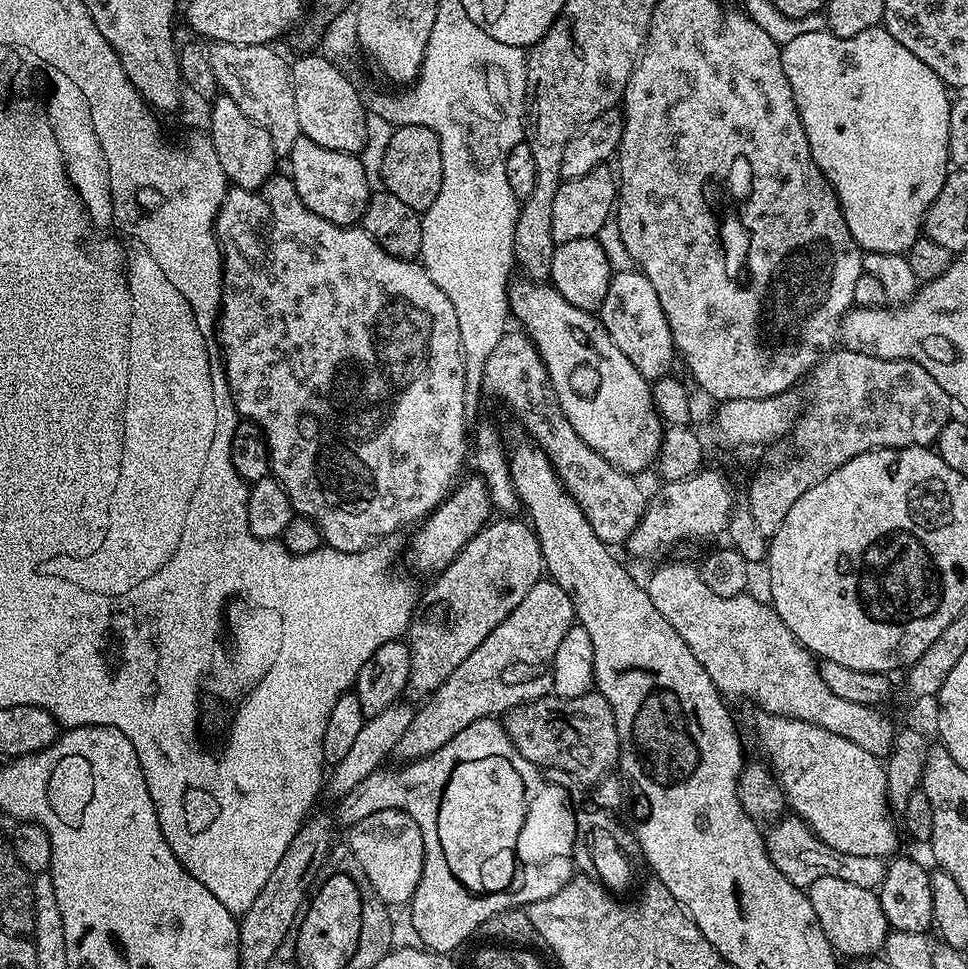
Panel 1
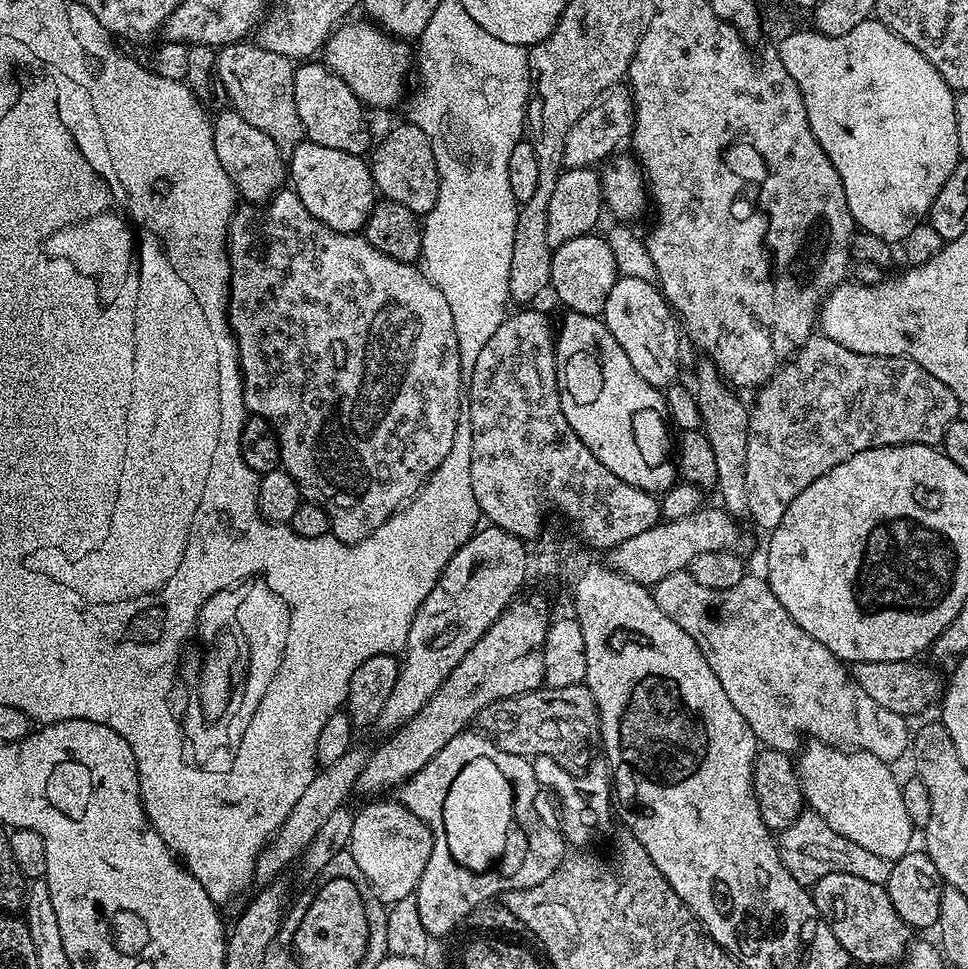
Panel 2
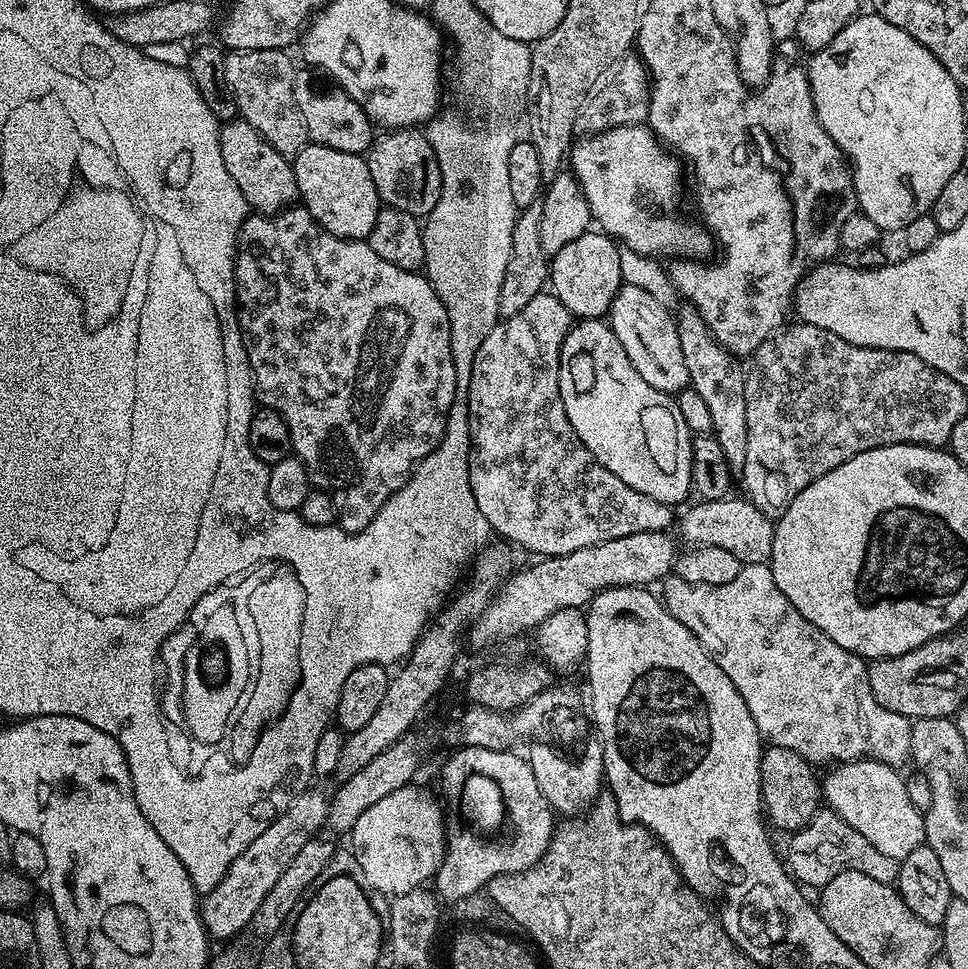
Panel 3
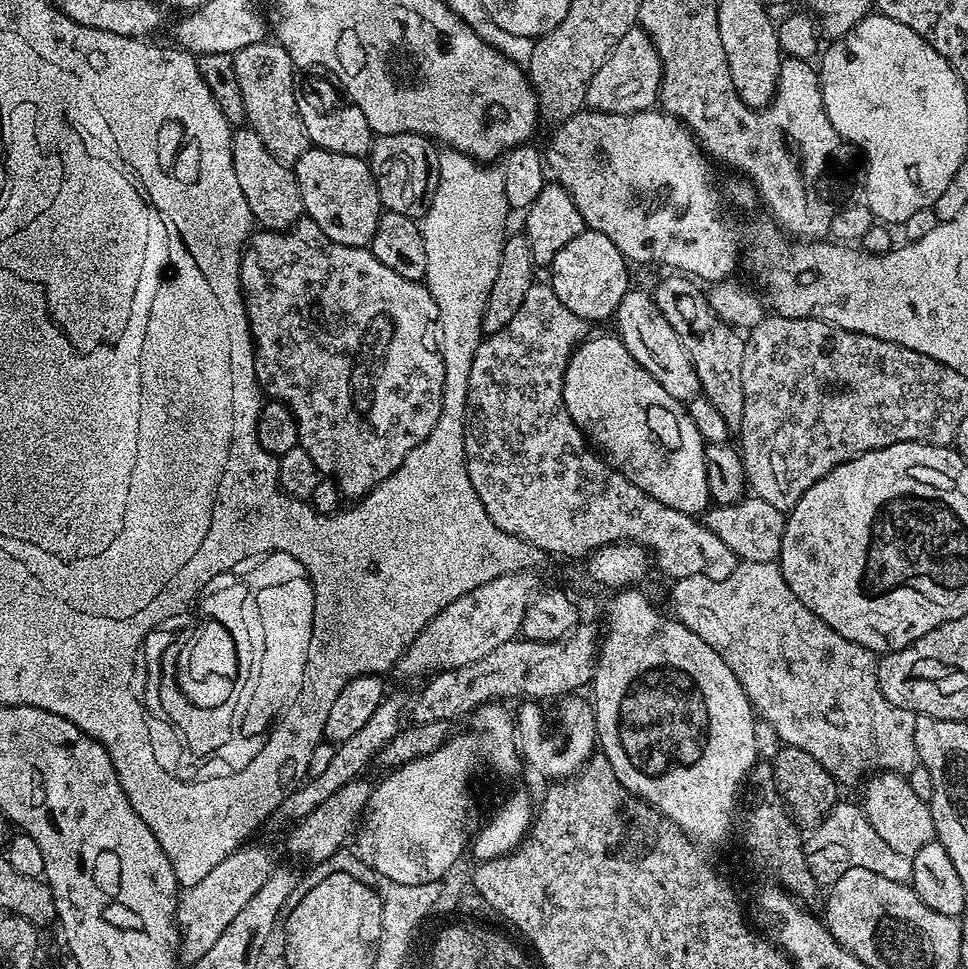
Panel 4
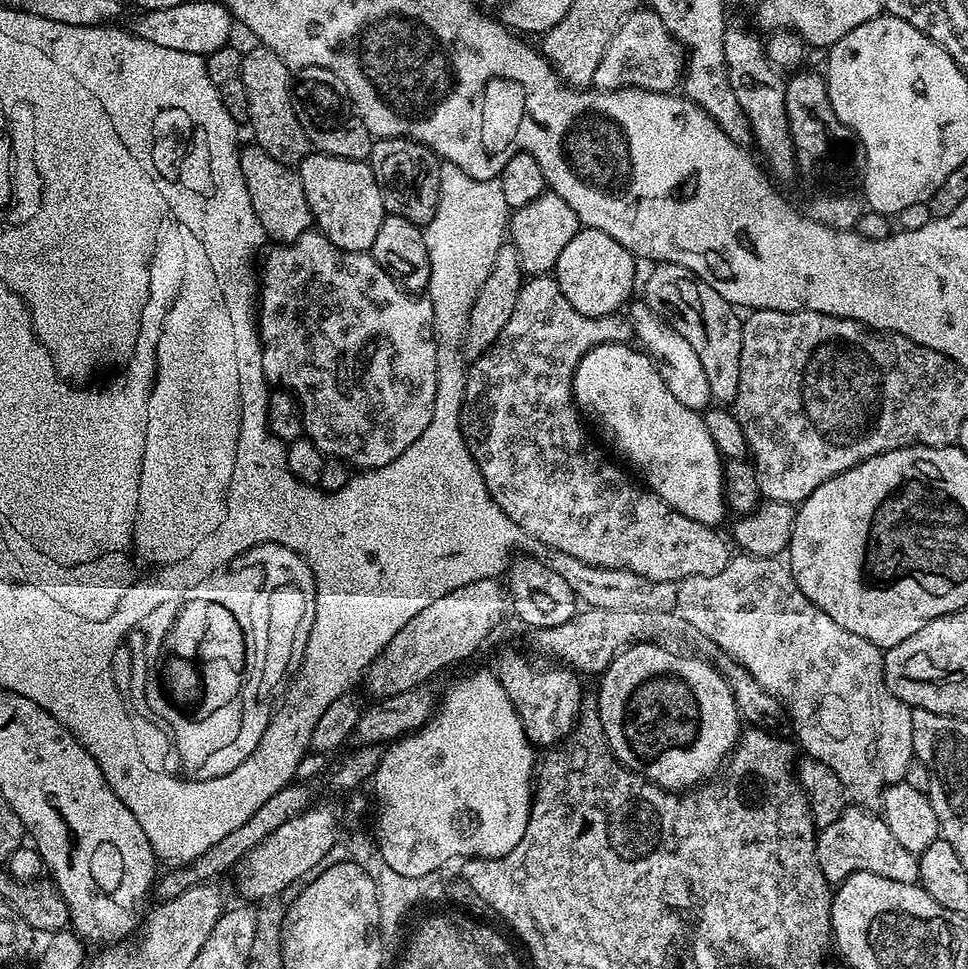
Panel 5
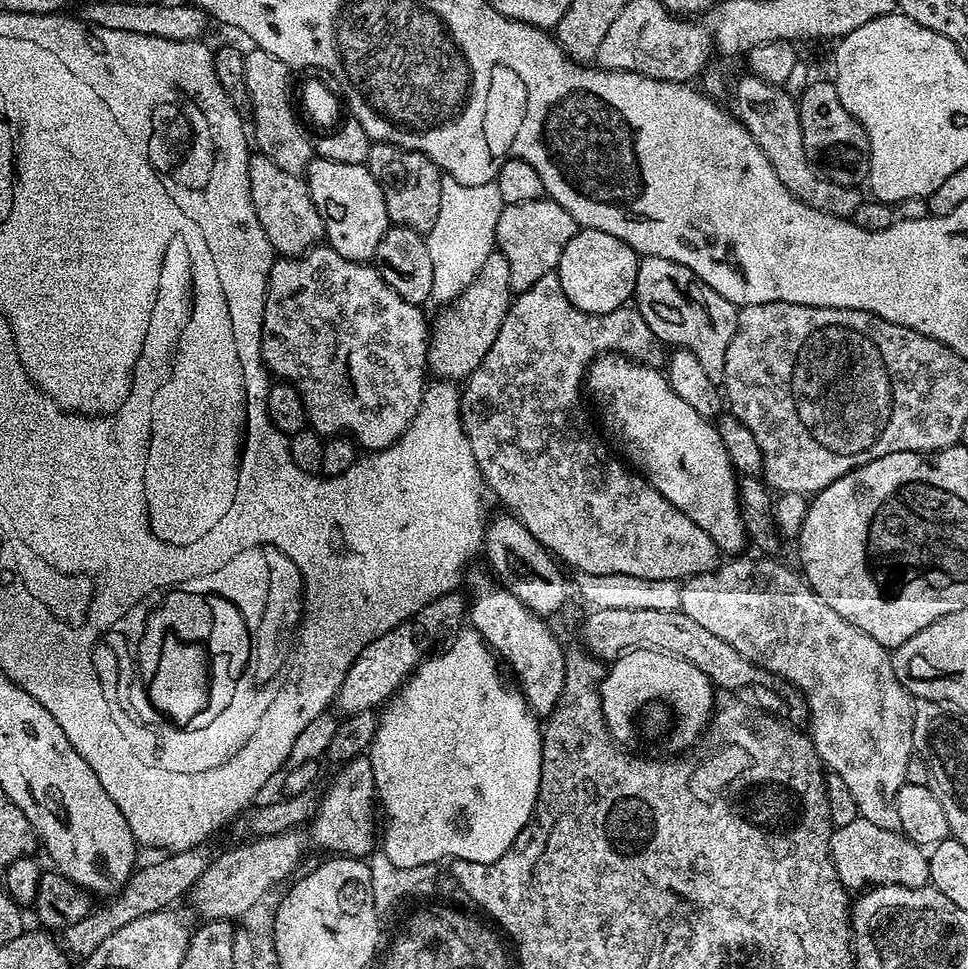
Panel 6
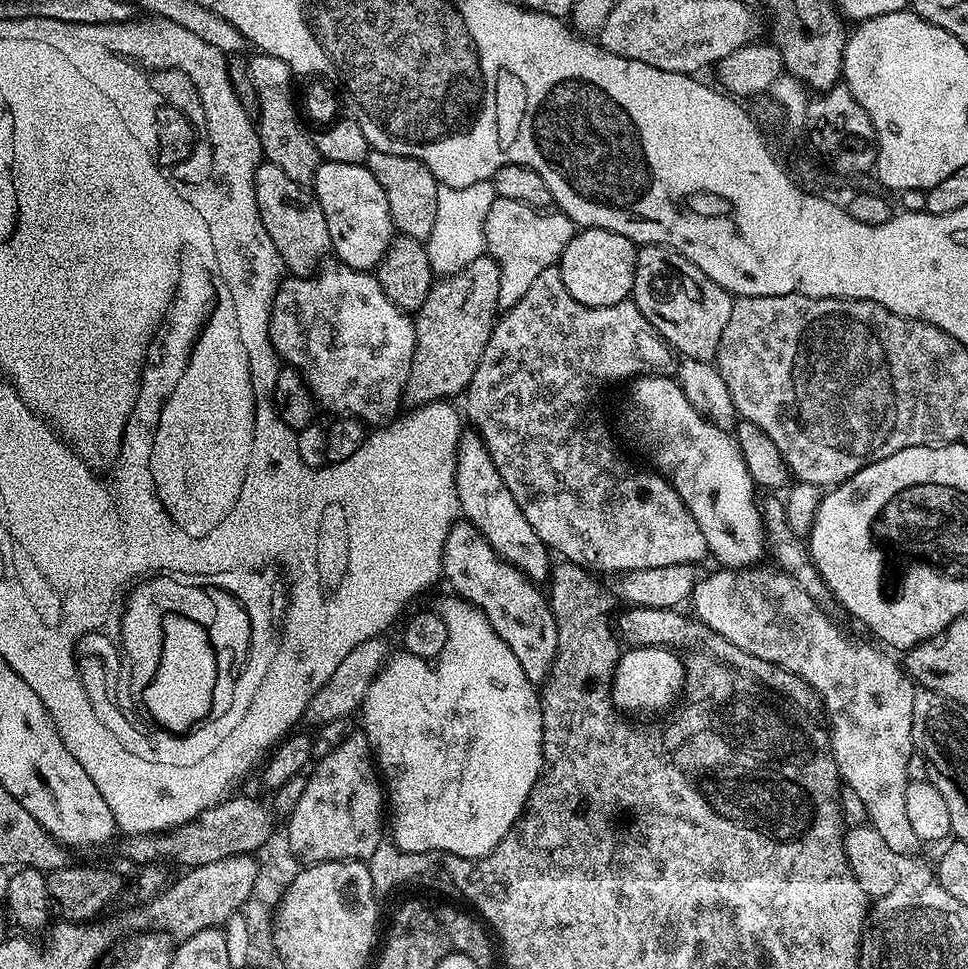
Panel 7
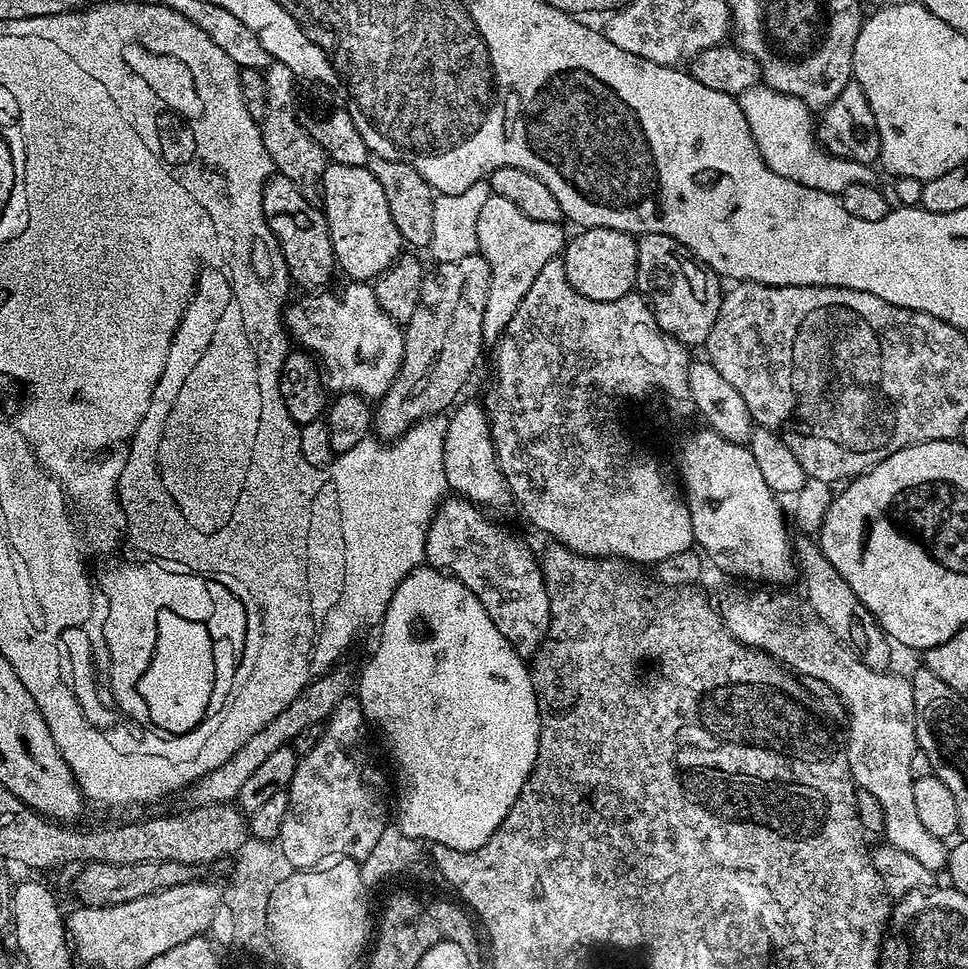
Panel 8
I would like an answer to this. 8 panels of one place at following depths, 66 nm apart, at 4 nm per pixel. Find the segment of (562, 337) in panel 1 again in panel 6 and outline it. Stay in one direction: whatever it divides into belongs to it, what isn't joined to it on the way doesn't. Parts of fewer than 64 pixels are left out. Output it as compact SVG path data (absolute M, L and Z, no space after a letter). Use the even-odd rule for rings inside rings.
M599 356L588 367L586 388L587 391L592 391L593 398L597 400L596 408L600 411L609 434L616 439L621 454L625 456L623 459L633 469L639 470L644 479L654 486L654 490L662 494L662 498L682 510L682 514L686 514L690 522L698 522L698 526L702 526L702 530L710 534L721 553L743 553L740 551L746 545L746 533L744 519L740 516L738 473L732 466L722 438L718 438L715 423L698 414L698 410L692 409L688 403L682 402L682 398L674 394L667 375L659 367L633 362L627 356Z

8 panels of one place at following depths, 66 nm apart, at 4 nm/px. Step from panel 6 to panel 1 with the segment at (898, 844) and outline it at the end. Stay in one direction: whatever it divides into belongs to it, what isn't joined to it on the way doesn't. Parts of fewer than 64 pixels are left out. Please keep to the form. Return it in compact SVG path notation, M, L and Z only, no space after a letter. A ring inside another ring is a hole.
M781 818L767 829L766 843L768 857L774 862L783 876L798 888L807 889L818 878L842 878L842 882L854 882L854 886L879 889L884 870L885 861L878 856L863 856L862 854L842 854L816 839L815 834L808 829L808 825L799 818Z

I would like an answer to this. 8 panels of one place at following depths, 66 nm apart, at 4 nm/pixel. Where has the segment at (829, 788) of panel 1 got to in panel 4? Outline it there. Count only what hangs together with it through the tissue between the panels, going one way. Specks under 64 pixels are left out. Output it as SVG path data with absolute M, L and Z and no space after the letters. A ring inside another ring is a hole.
M878 772L863 785L863 788L863 812L866 814L870 826L874 826L874 830L878 830L878 838L882 838L882 842L886 842L886 846L890 846L890 850L896 850L898 854L910 858L914 854L918 854L918 850L922 850L922 846L926 846L926 842L934 839L936 831L930 804L914 794L907 775L899 772Z

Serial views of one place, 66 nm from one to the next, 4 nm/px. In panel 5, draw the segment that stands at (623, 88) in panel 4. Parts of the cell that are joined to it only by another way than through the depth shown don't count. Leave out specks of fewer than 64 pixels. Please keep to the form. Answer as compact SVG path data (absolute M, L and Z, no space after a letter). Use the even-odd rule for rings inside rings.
M637 10L622 22L622 26L610 38L598 70L594 70L592 84L600 90L617 88L645 88L651 92L667 92L681 83L686 53L679 42L669 34L662 18L650 10Z

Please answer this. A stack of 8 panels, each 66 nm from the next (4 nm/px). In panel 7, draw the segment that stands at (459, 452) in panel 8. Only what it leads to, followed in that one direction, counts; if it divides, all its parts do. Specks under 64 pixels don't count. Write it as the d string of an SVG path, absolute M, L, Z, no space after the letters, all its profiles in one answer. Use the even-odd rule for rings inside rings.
M468 430L455 444L456 493L463 519L484 535L486 542L490 542L501 560L515 566L533 582L547 581L554 567L550 550L544 545L542 538L538 538L534 526L526 522L526 514L522 514L518 502L514 502L514 494L506 490L506 482L502 482L482 438L475 430Z

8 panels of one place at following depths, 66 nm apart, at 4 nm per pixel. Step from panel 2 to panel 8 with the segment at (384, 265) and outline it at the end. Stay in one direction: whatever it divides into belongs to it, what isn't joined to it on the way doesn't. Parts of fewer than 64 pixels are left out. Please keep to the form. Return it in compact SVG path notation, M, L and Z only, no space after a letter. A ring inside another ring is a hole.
M348 282L345 288L335 296L332 290L324 290L319 294L308 294L301 304L295 302L287 305L284 322L286 331L293 341L296 340L303 351L311 354L322 365L326 384L333 393L353 392L369 401L379 401L380 397L390 390L398 370L402 366L404 353L404 328L390 319L378 306L378 298L374 298L372 284L368 282Z

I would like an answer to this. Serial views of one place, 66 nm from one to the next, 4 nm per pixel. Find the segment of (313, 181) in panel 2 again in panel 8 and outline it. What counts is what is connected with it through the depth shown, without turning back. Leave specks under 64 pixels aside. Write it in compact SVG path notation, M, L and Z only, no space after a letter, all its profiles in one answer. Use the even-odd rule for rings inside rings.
M329 163L324 171L322 181L322 211L328 219L330 242L334 246L336 263L341 273L348 275L352 282L372 282L384 273L402 254L402 241L398 234L398 226L394 226L394 218L390 218L390 206L386 206L386 194L382 194L382 186L378 186L378 178L370 174L367 166L342 166Z

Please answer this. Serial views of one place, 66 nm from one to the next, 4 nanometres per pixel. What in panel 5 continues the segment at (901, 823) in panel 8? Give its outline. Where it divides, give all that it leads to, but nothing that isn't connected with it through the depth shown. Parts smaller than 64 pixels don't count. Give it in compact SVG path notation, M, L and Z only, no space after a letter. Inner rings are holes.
M736 555L729 559L726 570L722 570L722 574L691 576L679 581L676 590L675 611L686 622L690 622L690 626L697 628L701 636L717 644L731 660L741 664L752 675L754 682L758 682L758 686L762 686L767 690L768 695L779 698L786 709L787 719L788 716L792 719L792 728L796 731L801 746L808 751L805 753L811 759L830 766L830 770L834 770L834 774L838 774L845 793L851 799L853 796L856 799L853 801L857 805L872 806L868 804L874 803L875 800L877 803L888 785L899 784L903 781L905 774L908 773L909 764L914 760L912 750L912 739L914 738L912 709L898 698L894 698L894 694L890 694L890 690L884 685L884 652L878 646L866 642L866 638L858 638L858 634L850 634L850 630L842 630L842 626L838 626L838 622L834 622L834 618L830 618L830 614L826 614L818 606L814 606L814 602L810 602L810 598L806 598L806 594L802 594L802 590L798 590L798 586L792 577L792 571L788 568L787 563L770 556Z

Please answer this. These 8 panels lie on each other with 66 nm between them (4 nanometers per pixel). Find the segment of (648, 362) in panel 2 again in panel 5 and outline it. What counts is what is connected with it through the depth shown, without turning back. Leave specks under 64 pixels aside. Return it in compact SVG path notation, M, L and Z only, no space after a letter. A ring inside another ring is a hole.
M637 302L631 305L630 319L632 321L632 335L638 341L641 340L643 351L648 353L652 363L656 365L658 374L662 374L662 382L666 382L666 390L682 402L690 410L703 413L704 409L713 403L710 394L710 382L706 379L706 373L702 370L702 362L698 359L698 354L694 354L694 346L682 338L671 326L665 324L653 314L648 305Z

